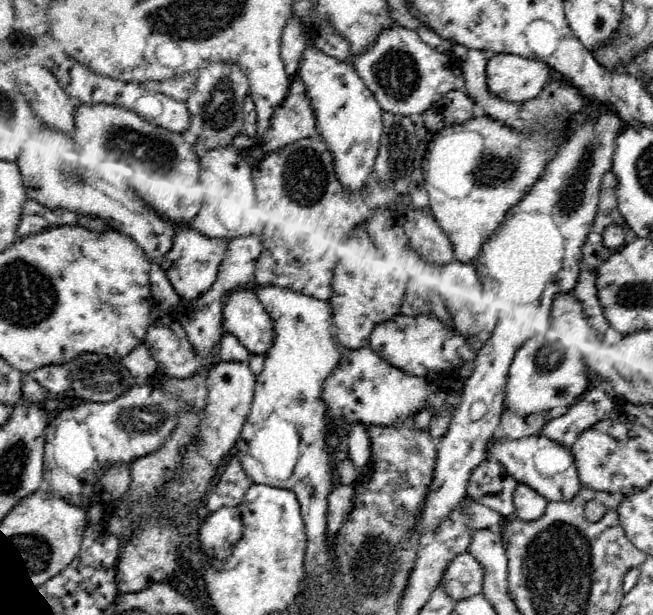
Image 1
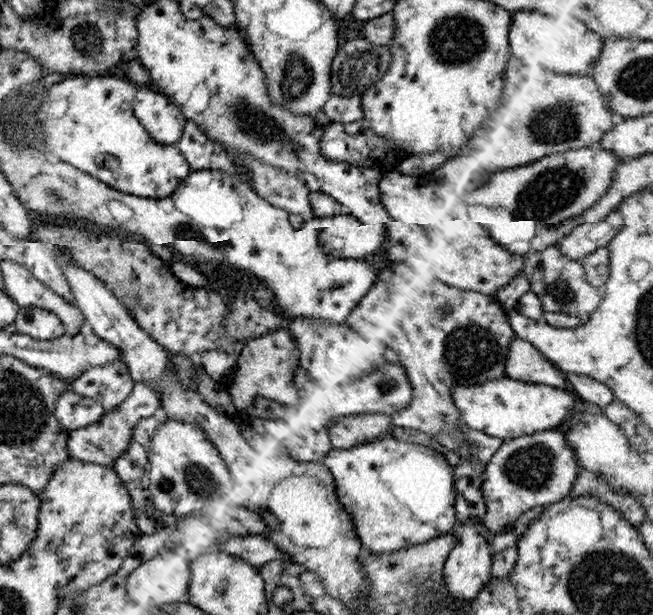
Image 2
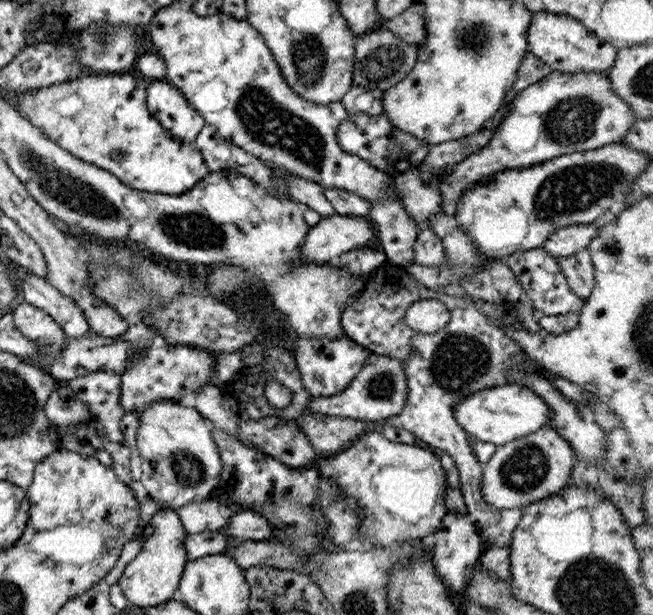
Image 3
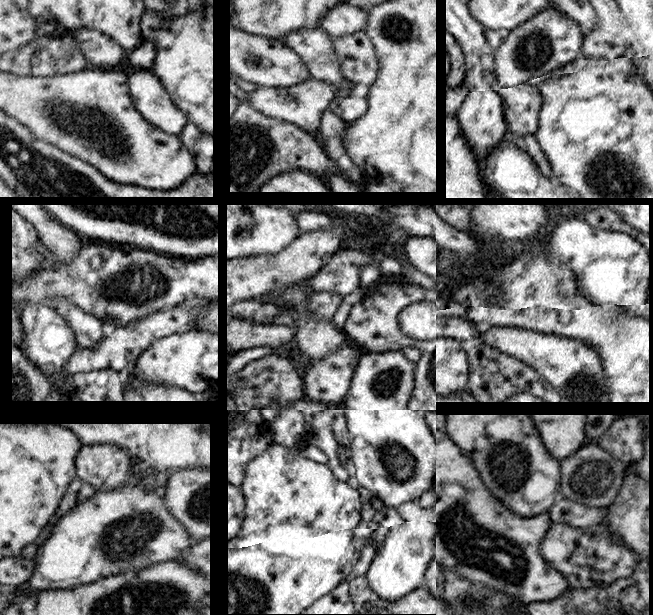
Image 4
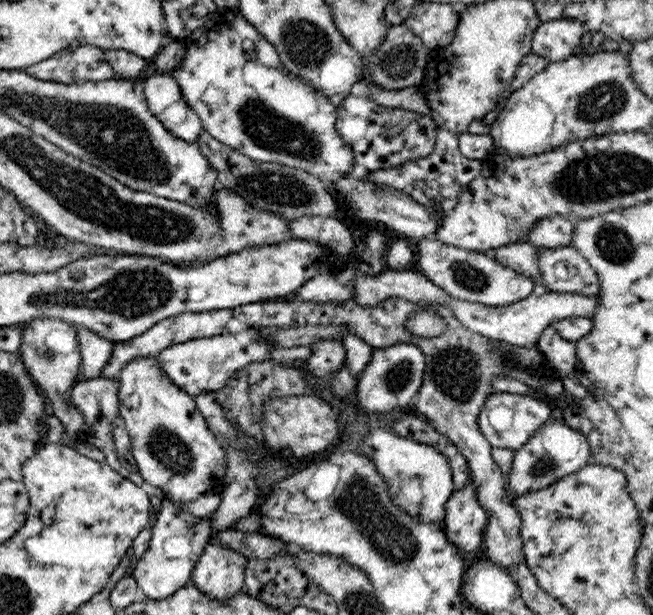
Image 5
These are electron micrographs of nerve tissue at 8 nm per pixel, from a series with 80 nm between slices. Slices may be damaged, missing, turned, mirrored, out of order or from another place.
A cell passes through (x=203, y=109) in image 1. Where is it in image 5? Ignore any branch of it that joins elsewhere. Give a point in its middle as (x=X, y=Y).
(x=521, y=257)

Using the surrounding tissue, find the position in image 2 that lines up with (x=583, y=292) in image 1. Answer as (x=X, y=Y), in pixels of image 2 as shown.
(x=244, y=547)

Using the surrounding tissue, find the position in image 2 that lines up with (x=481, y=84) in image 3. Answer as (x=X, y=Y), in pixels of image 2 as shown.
(x=467, y=88)

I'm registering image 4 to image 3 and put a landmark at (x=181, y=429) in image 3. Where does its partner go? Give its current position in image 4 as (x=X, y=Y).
(x=397, y=429)

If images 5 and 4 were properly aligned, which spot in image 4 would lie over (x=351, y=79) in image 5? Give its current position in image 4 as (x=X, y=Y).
(x=553, y=495)

